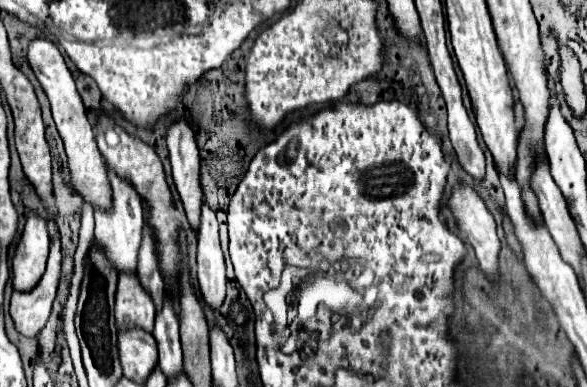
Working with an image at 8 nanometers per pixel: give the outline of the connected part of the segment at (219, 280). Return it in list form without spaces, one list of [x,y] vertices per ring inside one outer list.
[[[203,204],[203,220],[199,230],[199,248],[197,248],[197,264],[199,264],[199,288],[205,304],[211,310],[219,310],[225,300],[225,260],[219,246],[219,228],[215,212]]]

